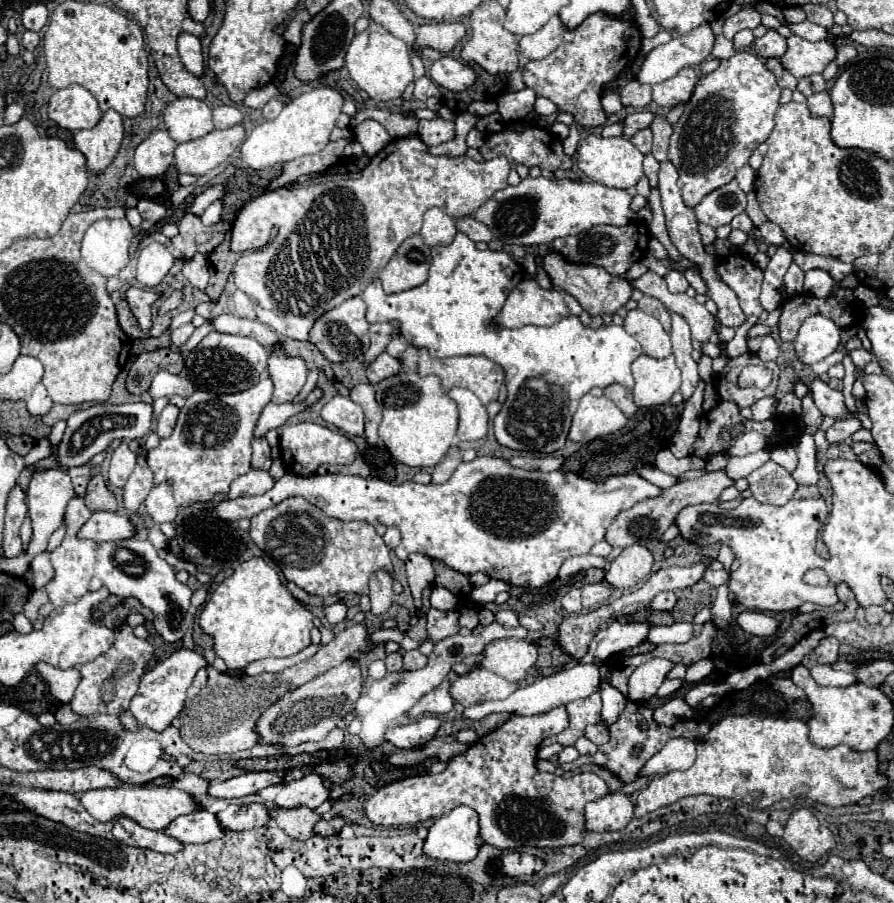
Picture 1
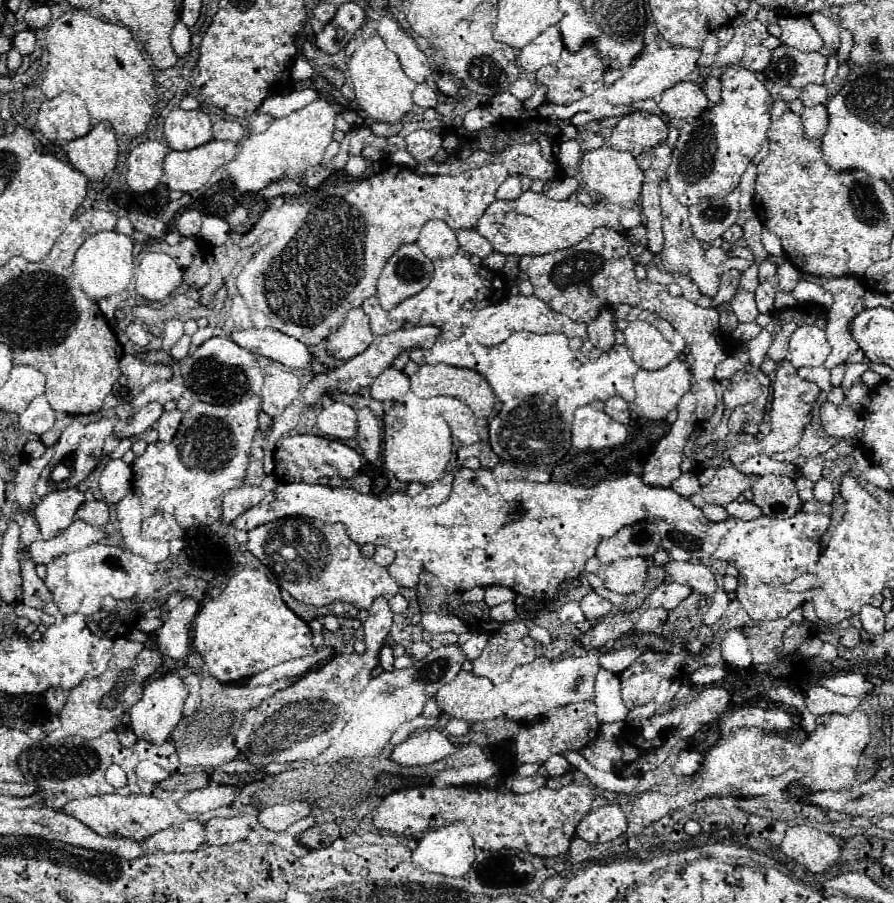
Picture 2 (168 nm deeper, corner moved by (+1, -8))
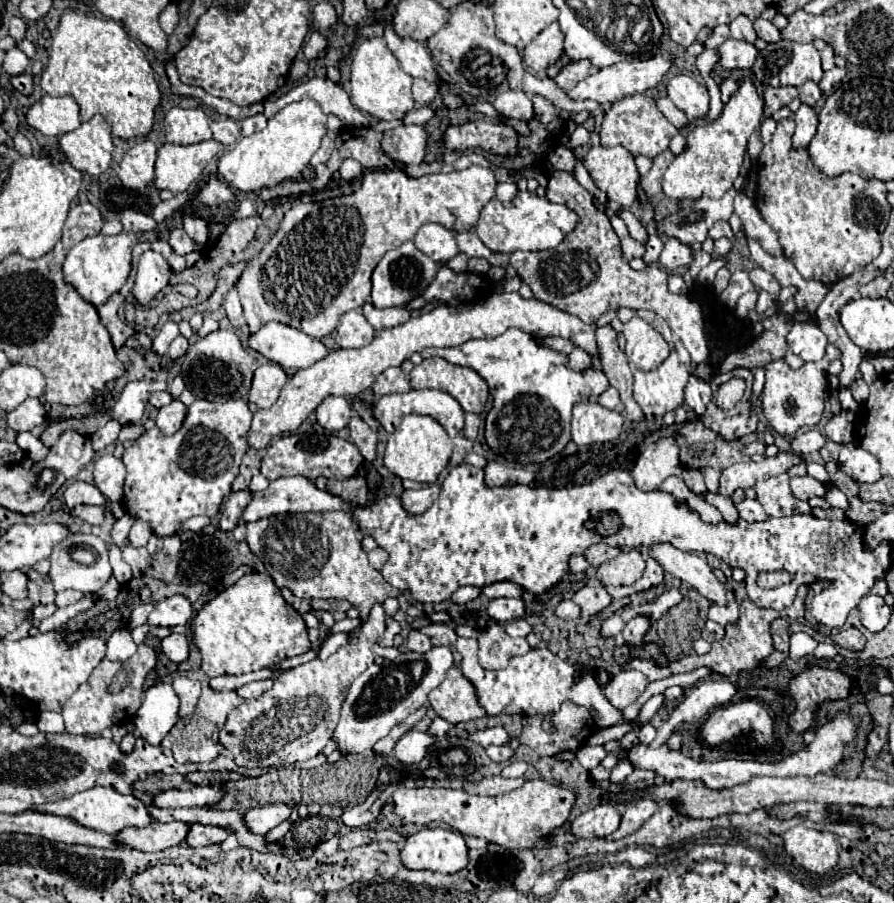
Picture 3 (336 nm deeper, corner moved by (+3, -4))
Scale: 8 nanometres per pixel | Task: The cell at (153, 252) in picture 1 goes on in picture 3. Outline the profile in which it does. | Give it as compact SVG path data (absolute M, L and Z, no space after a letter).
M145 251L137 265L137 277L133 287L133 297L141 305L149 305L149 301L169 285L169 277L173 275L169 263L163 259L161 253Z

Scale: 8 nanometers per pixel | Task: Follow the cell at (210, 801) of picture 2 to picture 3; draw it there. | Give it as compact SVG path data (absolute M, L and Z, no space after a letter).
M187 785L185 789L169 789L169 791L161 791L153 797L153 805L155 807L209 807L213 803L217 803L223 797L223 791L207 785Z

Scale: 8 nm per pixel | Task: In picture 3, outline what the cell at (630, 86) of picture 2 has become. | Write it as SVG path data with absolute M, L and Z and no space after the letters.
M657 53L655 57L647 59L647 61L621 61L617 65L611 65L611 67L605 67L605 69L599 69L597 73L589 75L587 79L579 81L573 89L567 91L567 95L575 101L585 101L585 99L593 99L597 103L613 103L617 99L623 99L627 95L635 95L635 93L643 93L651 87L655 87L663 77L665 73L669 71L671 67L671 57L669 59L663 59L661 53Z

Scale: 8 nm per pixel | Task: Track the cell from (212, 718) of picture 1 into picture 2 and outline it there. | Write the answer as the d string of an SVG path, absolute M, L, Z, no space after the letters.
M205 673L203 681L201 681L201 697L203 699L201 699L199 709L195 713L191 713L189 717L183 717L171 735L177 745L181 763L189 765L189 767L217 769L217 767L233 761L239 755L239 747L235 747L233 729L243 721L243 715L247 715L247 711L259 707L259 703L263 703L263 699L267 699L271 693L285 689L287 685L293 685L295 681L297 681L297 677L281 679L277 683L257 685L257 687L223 685L211 673Z

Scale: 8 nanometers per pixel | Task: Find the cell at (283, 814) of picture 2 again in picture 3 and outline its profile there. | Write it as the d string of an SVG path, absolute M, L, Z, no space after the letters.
M277 803L277 805L265 805L265 807L253 807L243 815L245 827L251 833L257 835L265 835L267 831L271 831L273 827L277 827L281 821L289 819L291 815L291 805L285 803Z

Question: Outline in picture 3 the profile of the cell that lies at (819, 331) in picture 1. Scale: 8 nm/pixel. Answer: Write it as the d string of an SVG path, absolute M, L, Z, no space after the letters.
M793 323L787 335L787 345L803 361L819 361L825 355L827 337L813 323Z

